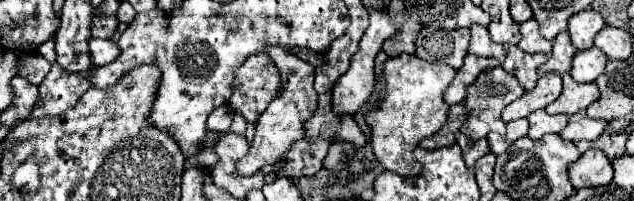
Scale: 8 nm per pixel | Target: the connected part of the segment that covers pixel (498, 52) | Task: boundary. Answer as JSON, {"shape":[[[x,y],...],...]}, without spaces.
{"shape":[[[474,24],[474,26],[470,26],[470,30],[472,30],[470,54],[474,54],[474,56],[494,56],[494,58],[504,60],[504,56],[506,56],[506,48],[490,40],[488,28]]]}

